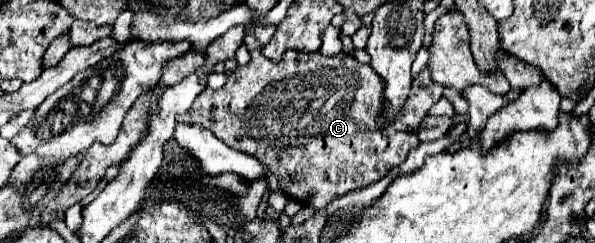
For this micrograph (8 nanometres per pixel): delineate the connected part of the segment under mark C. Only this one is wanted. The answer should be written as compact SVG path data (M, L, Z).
M288 50L280 62L270 62L268 68L252 70L248 68L248 64L240 66L228 74L228 80L220 90L202 90L192 108L184 116L180 116L180 122L186 122L190 126L204 126L230 148L256 156L268 166L270 174L274 176L268 178L270 190L280 190L288 198L318 212L328 202L344 196L350 190L370 186L382 180L392 168L400 166L406 160L408 152L420 144L418 126L428 114L430 106L440 100L442 90L444 88L440 84L432 82L430 70L426 66L420 76L414 78L412 92L404 102L400 116L396 116L392 124L382 128L378 118L380 110L384 108L384 82L370 64L362 64L354 56L344 52L336 56L324 56L320 50Z

